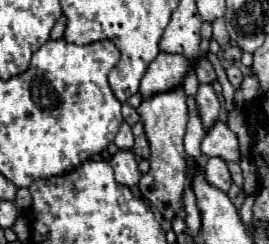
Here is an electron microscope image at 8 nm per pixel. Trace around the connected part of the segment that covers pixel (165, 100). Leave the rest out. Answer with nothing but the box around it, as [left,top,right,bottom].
[137,87,189,221]

